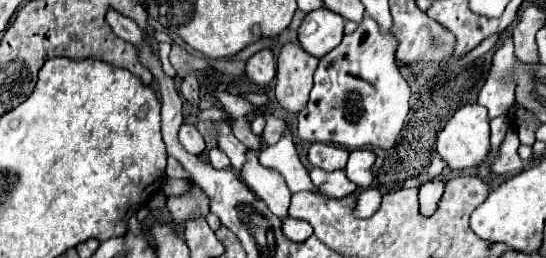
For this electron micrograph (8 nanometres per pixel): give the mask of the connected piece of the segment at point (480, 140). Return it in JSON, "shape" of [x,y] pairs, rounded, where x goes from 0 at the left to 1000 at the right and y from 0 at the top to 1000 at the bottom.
{"shape":[[[852,403],[848,419],[841,419],[822,473],[815,481],[815,496],[800,519],[800,589],[804,605],[819,628],[822,651],[830,659],[852,659],[863,643],[874,643],[888,620],[892,589],[896,589],[896,450],[892,450],[892,419],[881,403]]]}

